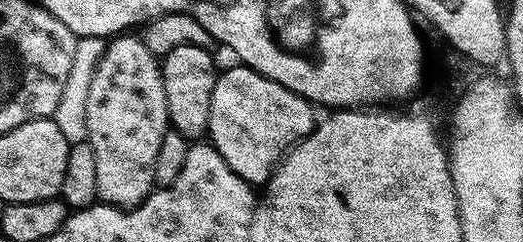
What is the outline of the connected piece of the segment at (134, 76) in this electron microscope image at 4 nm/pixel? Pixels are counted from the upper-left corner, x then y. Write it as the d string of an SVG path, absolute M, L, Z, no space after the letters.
M135 33L116 35L103 48L103 56L93 73L93 85L89 85L89 97L85 101L87 122L86 142L93 145L97 165L98 202L114 207L130 209L144 203L156 190L153 168L157 165L157 152L161 137L169 129L163 69L154 50Z

